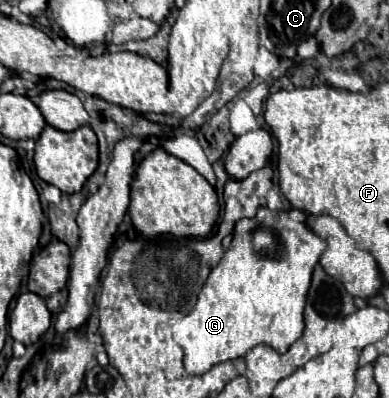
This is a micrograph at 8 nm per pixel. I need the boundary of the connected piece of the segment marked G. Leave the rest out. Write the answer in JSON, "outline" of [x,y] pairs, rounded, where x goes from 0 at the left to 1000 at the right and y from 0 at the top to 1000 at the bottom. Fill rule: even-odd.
{"outline":[[[671,520],[671,545],[620,550],[604,565],[599,616],[578,631],[568,661],[542,681],[496,781],[445,817],[445,847],[476,877],[476,927],[486,932],[486,942],[517,942],[558,912],[630,897],[630,887],[666,862],[697,867],[707,882],[733,887],[779,837],[784,741],[799,716],[805,676],[830,636],[835,606],[789,560],[753,555],[738,530],[692,530],[686,520]],[[666,570],[702,585],[712,611],[707,631],[656,631],[650,585]]]}

